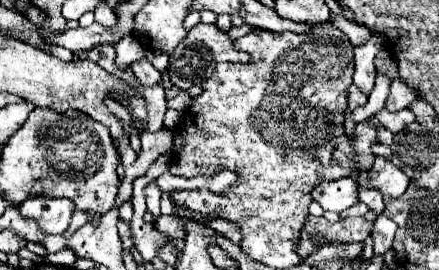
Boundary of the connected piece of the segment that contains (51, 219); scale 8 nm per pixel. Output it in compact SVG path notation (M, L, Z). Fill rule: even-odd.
M31 198L19 206L21 216L39 224L43 234L63 234L69 228L75 204L67 198Z

